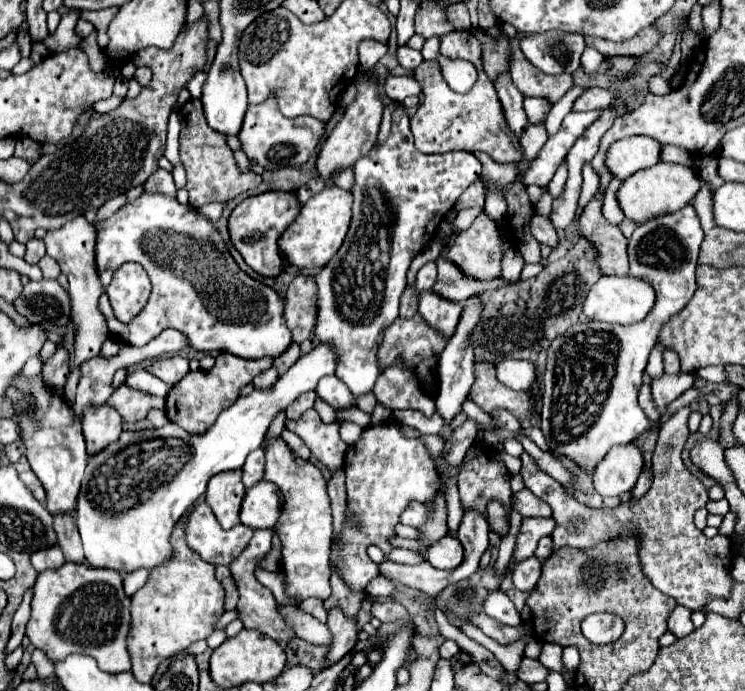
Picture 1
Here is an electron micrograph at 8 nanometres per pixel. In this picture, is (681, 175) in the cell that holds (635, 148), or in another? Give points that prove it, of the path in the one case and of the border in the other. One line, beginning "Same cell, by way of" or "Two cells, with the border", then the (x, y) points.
Two cells, with the border (623, 181), (627, 180), (630, 176), (633, 176), (636, 172), (645, 170), (646, 168), (650, 168), (650, 166), (658, 165), (661, 161)

